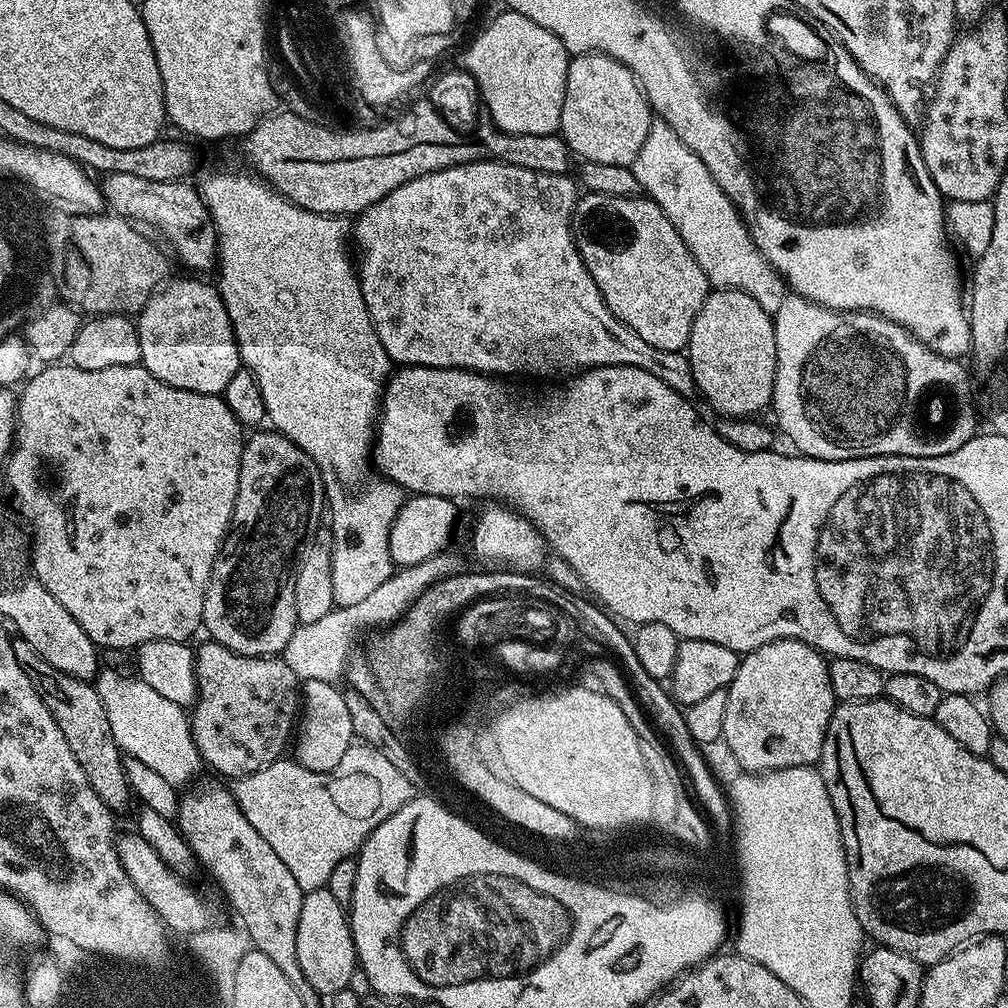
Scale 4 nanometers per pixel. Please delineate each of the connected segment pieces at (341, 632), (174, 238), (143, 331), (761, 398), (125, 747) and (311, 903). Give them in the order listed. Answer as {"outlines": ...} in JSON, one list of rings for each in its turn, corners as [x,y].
{"outlines":[[[[453,550],[439,552],[437,556],[426,558],[426,562],[418,562],[418,566],[406,566],[396,568],[386,582],[376,589],[368,597],[362,598],[362,602],[354,602],[354,606],[331,608],[324,618],[318,622],[300,624],[295,634],[286,642],[282,659],[290,670],[294,670],[296,679],[317,680],[327,684],[336,684],[345,675],[349,667],[348,655],[356,644],[356,639],[369,630],[379,629],[381,626],[389,626],[404,615],[409,607],[432,584],[446,579],[448,576],[458,575],[465,571],[464,560]]],[[[110,172],[103,177],[102,191],[104,193],[104,199],[106,201],[107,207],[111,209],[111,211],[115,213],[115,215],[131,218],[133,221],[136,222],[139,222],[138,220],[141,220],[142,223],[149,224],[149,226],[152,228],[157,228],[157,230],[160,231],[166,239],[168,239],[169,246],[172,247],[174,251],[176,251],[177,258],[180,259],[186,267],[193,268],[193,270],[196,271],[193,273],[204,274],[200,272],[206,271],[207,268],[215,269],[217,267],[218,249],[216,247],[216,227],[214,226],[214,222],[212,221],[211,214],[208,213],[208,207],[206,207],[204,204],[204,197],[200,195],[199,187],[192,185],[191,188],[191,186],[188,185],[188,182],[185,182],[184,180],[171,180],[170,182],[150,182],[146,178],[137,178],[137,176],[135,176],[134,174],[114,174],[113,172]]],[[[203,279],[176,280],[165,283],[163,287],[151,296],[138,313],[136,329],[142,342],[140,363],[154,378],[166,382],[166,386],[178,386],[178,390],[194,390],[198,394],[221,395],[230,378],[241,371],[240,343],[230,322],[230,314],[226,314],[226,306],[220,297],[219,287],[215,283],[203,284]]],[[[718,288],[709,291],[708,297],[702,302],[702,310],[698,310],[698,314],[694,318],[694,326],[690,330],[686,355],[688,357],[690,370],[694,374],[696,392],[699,393],[699,395],[704,395],[705,402],[717,412],[717,417],[752,418],[760,414],[763,408],[767,409],[769,405],[771,405],[772,391],[774,390],[774,382],[776,381],[776,343],[774,342],[774,326],[772,322],[773,317],[766,310],[762,310],[762,306],[758,306],[758,302],[754,302],[754,298],[750,294],[746,294],[742,290]]],[[[105,667],[97,672],[94,681],[96,692],[102,698],[102,706],[106,706],[106,718],[110,718],[110,730],[114,730],[114,742],[120,747],[125,757],[138,759],[145,766],[150,766],[157,774],[162,774],[166,782],[175,786],[182,786],[199,768],[202,768],[200,751],[192,740],[192,726],[190,716],[181,705],[170,702],[170,698],[162,698],[146,682],[142,682],[139,676],[129,674],[123,676],[114,669]]],[[[327,886],[315,888],[312,892],[304,894],[302,915],[298,918],[298,966],[302,966],[306,982],[321,998],[331,998],[336,992],[349,987],[353,983],[351,980],[358,976],[358,961],[349,913],[345,905],[340,904],[338,898],[334,898],[334,894],[330,894]]]]}

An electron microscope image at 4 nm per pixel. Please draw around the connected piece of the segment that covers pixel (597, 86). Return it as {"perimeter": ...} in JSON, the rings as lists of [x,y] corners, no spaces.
{"perimeter":[[[588,52],[584,56],[572,56],[569,59],[559,135],[563,136],[573,157],[589,164],[602,162],[606,166],[630,166],[634,158],[638,158],[642,142],[646,142],[653,119],[652,105],[645,98],[644,89],[636,81],[636,75],[622,62],[603,52]]]}

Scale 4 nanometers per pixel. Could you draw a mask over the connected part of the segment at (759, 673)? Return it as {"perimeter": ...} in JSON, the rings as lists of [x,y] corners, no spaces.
{"perimeter":[[[775,640],[766,646],[762,646],[753,652],[746,652],[740,656],[740,665],[734,674],[732,681],[728,683],[726,689],[726,722],[724,723],[723,743],[728,743],[728,748],[732,751],[732,756],[741,764],[743,771],[748,774],[767,774],[774,770],[783,768],[793,768],[794,766],[812,766],[819,761],[822,754],[822,746],[826,738],[826,730],[830,726],[832,712],[836,708],[838,699],[834,690],[831,688],[830,674],[828,673],[829,661],[823,652],[819,652],[814,646],[810,646],[801,640]]]}

